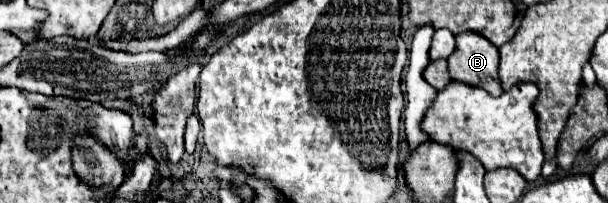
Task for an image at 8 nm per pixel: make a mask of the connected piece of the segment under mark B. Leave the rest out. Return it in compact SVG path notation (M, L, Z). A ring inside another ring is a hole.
M476 32L456 36L456 50L450 54L448 72L452 80L482 86L488 94L500 96L498 82L498 48Z

